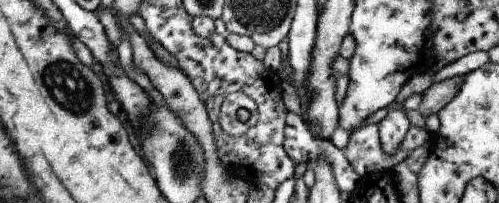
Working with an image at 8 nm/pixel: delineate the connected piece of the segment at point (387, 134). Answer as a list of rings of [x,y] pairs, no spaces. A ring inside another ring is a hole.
[[[394,105],[387,111],[387,116],[377,124],[381,148],[387,155],[396,154],[399,151],[399,144],[411,128],[411,122],[405,114],[405,109]]]

